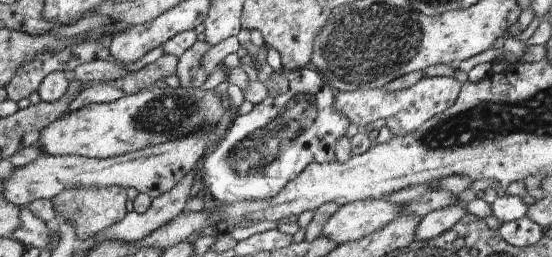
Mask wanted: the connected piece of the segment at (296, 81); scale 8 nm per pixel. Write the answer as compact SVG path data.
M311 67L285 72L289 89L282 96L268 96L245 115L237 115L227 132L213 148L203 156L202 182L209 189L212 204L234 204L250 200L274 198L288 182L292 182L308 164L326 163L335 160L336 142L346 136L348 118L332 110L335 90L324 82L320 72Z

